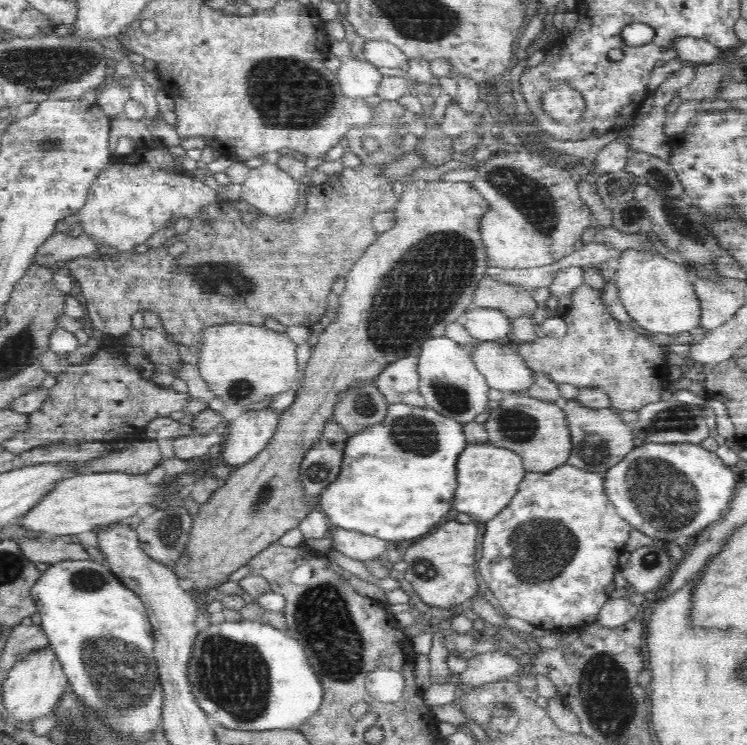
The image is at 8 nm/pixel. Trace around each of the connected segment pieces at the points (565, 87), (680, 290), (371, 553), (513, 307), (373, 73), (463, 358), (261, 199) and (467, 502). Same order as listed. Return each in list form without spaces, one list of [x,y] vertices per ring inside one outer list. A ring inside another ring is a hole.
[[[558,82],[539,99],[546,116],[556,122],[574,124],[584,112],[585,99],[568,82]]]
[[[626,249],[619,254],[615,284],[627,313],[638,326],[674,336],[699,326],[701,306],[694,290],[693,276],[683,264],[648,250]]]
[[[338,527],[333,528],[331,535],[332,549],[354,560],[374,560],[380,554],[385,554],[392,544],[369,534]]]
[[[485,276],[480,280],[473,296],[473,307],[497,308],[513,321],[518,316],[532,316],[538,305],[534,293],[522,288],[497,282]]]
[[[361,56],[344,58],[336,73],[340,90],[346,98],[366,98],[376,94],[383,79],[376,66]]]
[[[446,335],[429,338],[422,344],[418,352],[417,371],[419,374],[419,391],[426,401],[425,406],[435,410],[442,417],[453,419],[463,425],[480,420],[482,414],[488,410],[488,390],[490,390],[490,387],[487,385],[484,376],[477,369],[466,349]]]
[[[268,162],[250,170],[241,184],[241,199],[268,216],[292,215],[299,205],[299,185],[278,164]]]
[[[489,441],[482,444],[468,444],[456,462],[458,486],[454,490],[453,508],[473,516],[479,522],[488,522],[510,504],[526,472],[522,458],[512,450],[494,446]]]

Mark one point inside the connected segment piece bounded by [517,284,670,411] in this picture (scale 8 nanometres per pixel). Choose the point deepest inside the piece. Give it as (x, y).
(599, 351)

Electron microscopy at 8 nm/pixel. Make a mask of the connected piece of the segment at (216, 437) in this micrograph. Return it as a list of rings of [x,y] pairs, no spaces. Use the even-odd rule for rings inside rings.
[[[214,430],[208,434],[195,433],[190,436],[175,438],[171,442],[175,458],[180,458],[181,460],[198,460],[206,457],[208,450],[212,446],[216,446],[216,444],[222,442],[224,433],[224,430]]]

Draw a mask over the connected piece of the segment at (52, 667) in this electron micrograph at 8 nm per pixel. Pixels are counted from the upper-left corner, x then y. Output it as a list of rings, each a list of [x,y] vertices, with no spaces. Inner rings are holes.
[[[48,647],[30,652],[12,666],[7,679],[3,682],[3,704],[13,722],[30,722],[48,716],[68,690],[69,683],[64,675],[62,664],[57,655]]]

